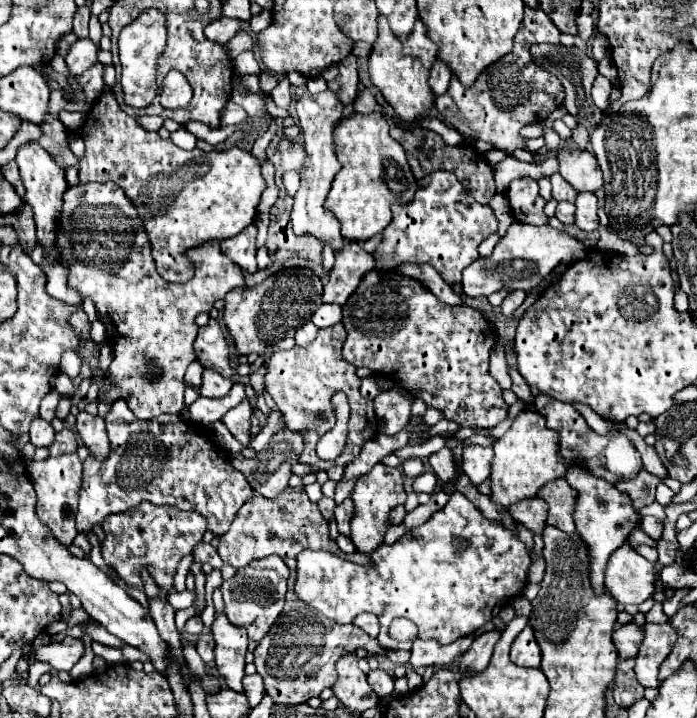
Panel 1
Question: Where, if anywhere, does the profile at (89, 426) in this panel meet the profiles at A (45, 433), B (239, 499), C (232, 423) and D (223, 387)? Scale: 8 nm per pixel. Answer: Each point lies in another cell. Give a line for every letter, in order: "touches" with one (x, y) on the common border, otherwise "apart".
A: apart
B: touches (108, 441)
C: apart
D: apart

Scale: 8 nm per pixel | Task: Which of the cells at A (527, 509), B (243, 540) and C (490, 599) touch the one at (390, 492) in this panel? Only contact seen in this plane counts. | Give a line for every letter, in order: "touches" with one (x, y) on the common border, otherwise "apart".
A: apart
B: touches (363, 552)
C: touches (377, 548)

